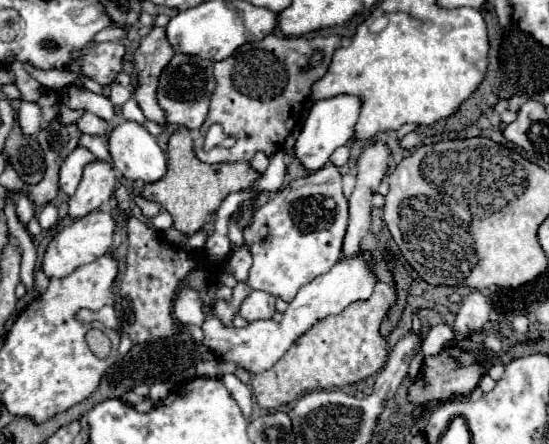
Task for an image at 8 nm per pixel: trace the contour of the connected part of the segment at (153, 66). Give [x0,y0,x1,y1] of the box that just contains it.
[134,27,174,125]

